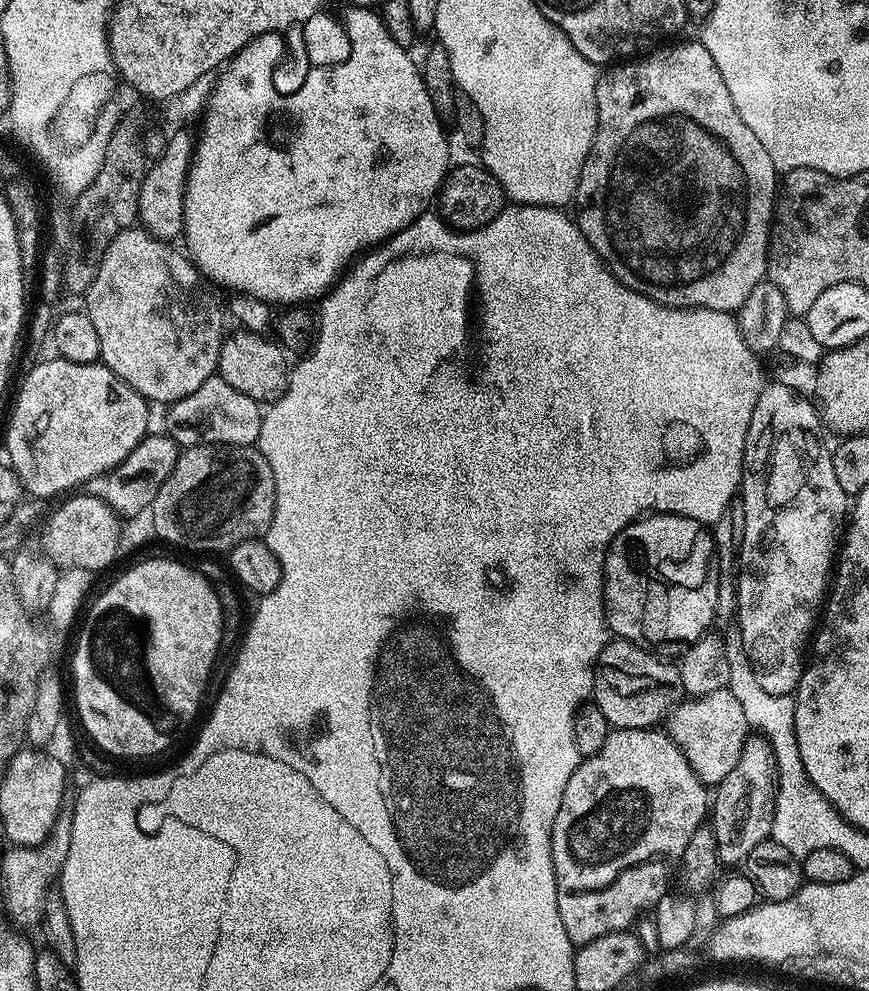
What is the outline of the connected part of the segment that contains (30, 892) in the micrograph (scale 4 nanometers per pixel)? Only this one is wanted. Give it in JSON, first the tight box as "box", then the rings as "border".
{"box":[4,807,72,925],"border":[[[61,807],[58,818],[50,830],[50,834],[33,848],[19,846],[9,847],[4,856],[4,890],[9,896],[8,904],[12,907],[12,916],[24,924],[39,925],[41,908],[44,907],[46,893],[51,882],[59,877],[62,866],[66,862],[66,854],[70,854],[70,834],[72,833],[72,808]]]}

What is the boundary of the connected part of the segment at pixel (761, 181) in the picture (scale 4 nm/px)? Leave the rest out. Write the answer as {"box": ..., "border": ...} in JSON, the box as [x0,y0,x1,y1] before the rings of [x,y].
{"box":[574,42,778,313],"border":[[[703,42],[671,44],[657,47],[639,58],[617,63],[599,73],[596,81],[596,133],[576,187],[574,204],[581,208],[581,212],[575,213],[574,219],[592,249],[630,290],[649,296],[667,308],[709,308],[715,312],[735,313],[742,302],[746,302],[750,290],[754,290],[754,286],[768,275],[768,234],[774,223],[778,173],[754,130],[742,122],[742,114],[738,114],[734,98],[730,98],[730,90],[726,90],[726,82],[722,82],[722,74],[718,74],[718,66],[714,66],[710,50],[706,50]]]}

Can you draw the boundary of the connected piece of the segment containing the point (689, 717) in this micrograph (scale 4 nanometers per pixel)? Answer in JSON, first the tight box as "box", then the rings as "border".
{"box":[666,688,750,786],"border":[[[727,688],[714,690],[705,696],[693,696],[680,701],[666,716],[668,737],[682,750],[686,762],[705,786],[720,784],[738,766],[738,758],[744,749],[744,741],[750,735],[750,727],[742,705]]]}

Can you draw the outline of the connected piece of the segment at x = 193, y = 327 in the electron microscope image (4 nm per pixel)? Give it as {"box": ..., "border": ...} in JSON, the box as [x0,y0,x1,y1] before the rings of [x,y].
{"box":[86,228,225,406],"border":[[[124,228],[110,242],[98,274],[86,293],[86,311],[94,330],[98,330],[100,360],[122,378],[135,392],[153,405],[167,406],[194,394],[202,382],[217,375],[220,366],[220,347],[224,345],[225,313],[211,304],[200,289],[202,277],[196,265],[183,251],[171,243],[152,237],[144,228]]]}

